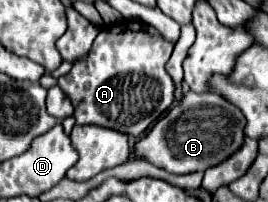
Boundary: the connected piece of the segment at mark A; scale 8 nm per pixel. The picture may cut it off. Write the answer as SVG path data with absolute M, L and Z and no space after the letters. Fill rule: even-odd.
M121 22L101 28L89 56L77 60L69 74L59 78L59 88L69 96L77 124L97 124L141 136L175 102L175 82L165 72L173 44L143 22Z

